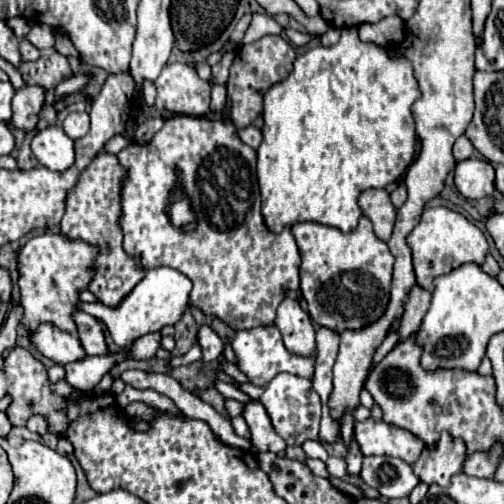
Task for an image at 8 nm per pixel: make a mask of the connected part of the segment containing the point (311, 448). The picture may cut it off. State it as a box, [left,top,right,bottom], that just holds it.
[302,441,328,461]

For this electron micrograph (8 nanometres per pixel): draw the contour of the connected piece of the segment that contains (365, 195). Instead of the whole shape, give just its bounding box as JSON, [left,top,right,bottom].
[358,189,396,241]

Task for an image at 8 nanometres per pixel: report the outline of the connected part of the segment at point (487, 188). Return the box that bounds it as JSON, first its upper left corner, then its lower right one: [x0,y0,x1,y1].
[456,159,494,199]

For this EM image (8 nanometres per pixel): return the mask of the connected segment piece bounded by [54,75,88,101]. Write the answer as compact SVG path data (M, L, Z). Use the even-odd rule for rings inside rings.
M72 75L72 77L68 77L68 79L64 79L62 83L58 83L56 85L56 89L54 89L54 99L58 101L60 97L64 97L64 95L72 95L72 93L76 93L76 91L82 91L82 87L88 83L88 75Z

